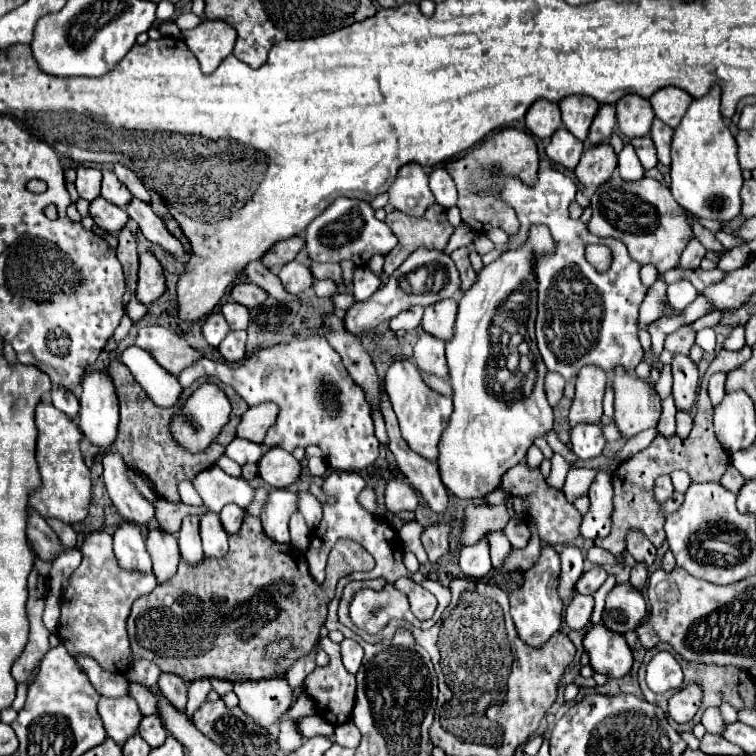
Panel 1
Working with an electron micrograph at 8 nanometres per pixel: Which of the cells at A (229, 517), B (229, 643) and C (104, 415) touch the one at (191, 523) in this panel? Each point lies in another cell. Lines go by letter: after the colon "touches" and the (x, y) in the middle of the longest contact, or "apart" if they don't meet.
A: apart
B: touches (191, 563)
C: apart

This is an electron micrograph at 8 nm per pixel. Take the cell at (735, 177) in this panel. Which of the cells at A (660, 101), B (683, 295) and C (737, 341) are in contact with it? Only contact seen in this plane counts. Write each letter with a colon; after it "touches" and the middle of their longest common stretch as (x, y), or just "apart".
A: touches (685, 114)
B: apart
C: apart

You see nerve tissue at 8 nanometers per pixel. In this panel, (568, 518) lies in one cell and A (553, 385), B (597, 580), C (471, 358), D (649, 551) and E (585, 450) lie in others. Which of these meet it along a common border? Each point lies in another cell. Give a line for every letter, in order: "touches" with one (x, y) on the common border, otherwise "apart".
A: apart
B: apart
C: touches (508, 469)
D: apart
E: apart

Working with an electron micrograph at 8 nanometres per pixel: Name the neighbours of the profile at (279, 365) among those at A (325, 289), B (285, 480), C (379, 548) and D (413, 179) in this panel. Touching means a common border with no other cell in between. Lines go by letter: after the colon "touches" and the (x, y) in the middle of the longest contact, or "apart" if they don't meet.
A: apart
B: touches (281, 449)
C: touches (343, 470)
D: apart

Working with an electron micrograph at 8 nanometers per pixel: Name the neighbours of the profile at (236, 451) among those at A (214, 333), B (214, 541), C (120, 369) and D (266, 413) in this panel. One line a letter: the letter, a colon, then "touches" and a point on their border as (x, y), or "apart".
A: apart
B: apart
C: touches (227, 445)
D: touches (249, 439)

